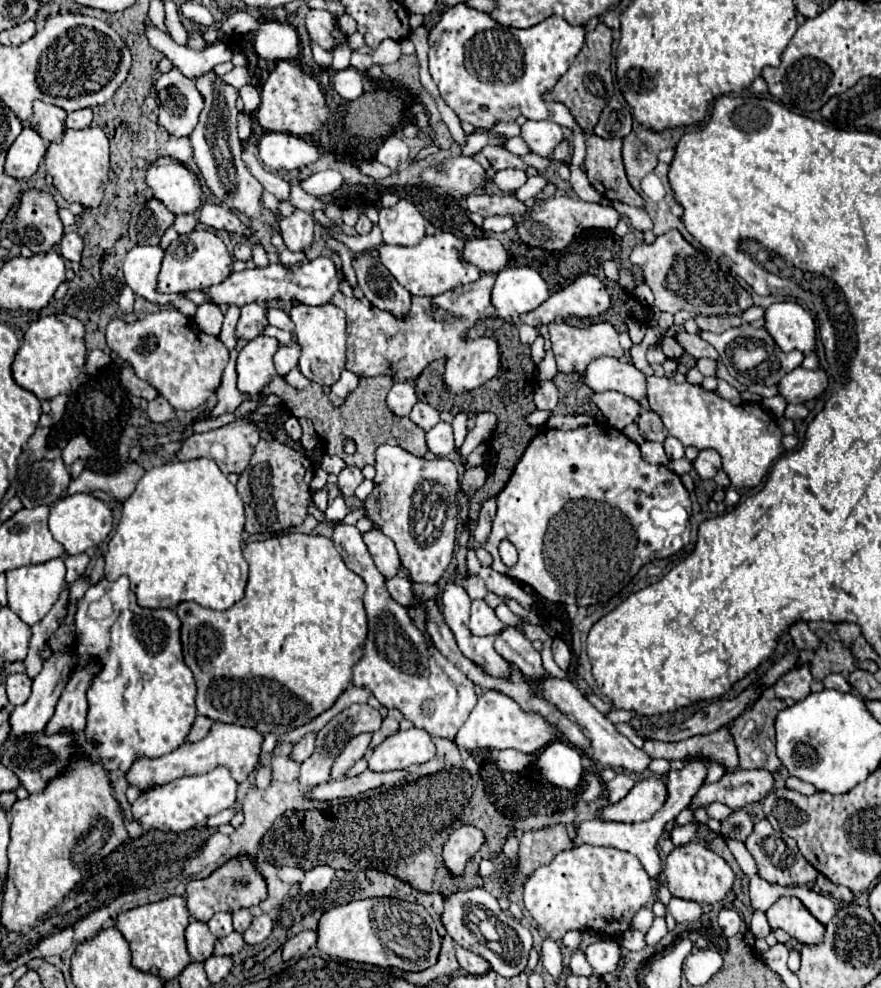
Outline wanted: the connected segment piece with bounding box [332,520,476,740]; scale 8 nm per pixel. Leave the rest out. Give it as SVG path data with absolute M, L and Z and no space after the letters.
M340 520L332 522L332 540L346 566L364 578L368 590L364 594L364 608L368 614L368 640L362 660L354 666L354 686L368 686L372 694L386 708L398 708L404 718L412 720L416 728L424 728L430 736L454 738L460 726L476 706L474 684L450 660L432 648L422 632L410 622L404 606L396 604L386 586L384 576L374 566L362 534L356 526Z

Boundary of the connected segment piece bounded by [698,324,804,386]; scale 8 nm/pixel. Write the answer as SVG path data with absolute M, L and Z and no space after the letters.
M742 324L738 328L728 328L722 334L712 334L712 332L704 332L704 330L700 330L698 334L718 350L720 360L726 366L726 370L730 372L730 376L736 378L744 386L752 386L752 384L774 386L788 372L798 368L802 364L802 358L804 358L804 354L800 350L792 350L788 354L782 352L764 328L752 328L748 324Z

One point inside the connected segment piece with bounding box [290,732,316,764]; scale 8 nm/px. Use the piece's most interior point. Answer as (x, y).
(301, 751)

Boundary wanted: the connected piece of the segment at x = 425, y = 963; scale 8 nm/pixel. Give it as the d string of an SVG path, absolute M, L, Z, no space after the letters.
M368 898L344 906L334 906L320 916L316 932L318 948L324 954L384 968L392 966L418 972L432 966L440 952L440 936L426 908L392 898Z

